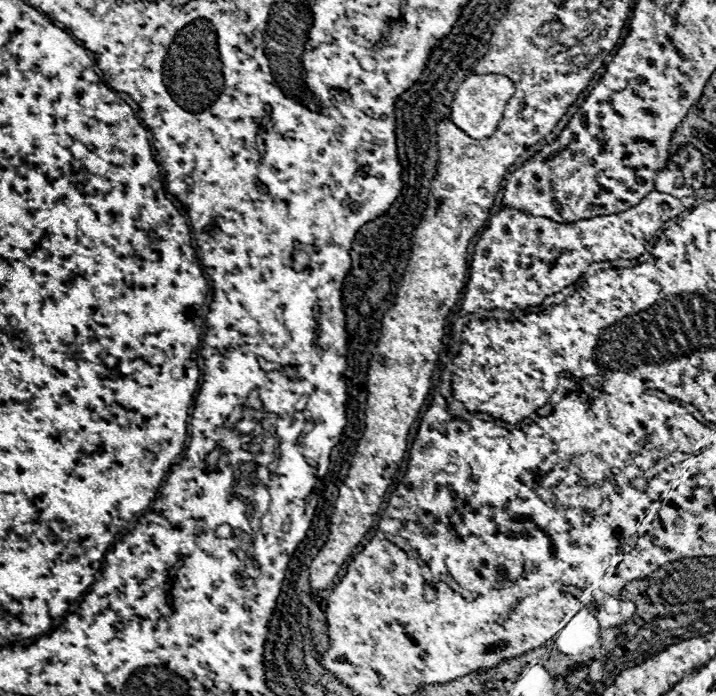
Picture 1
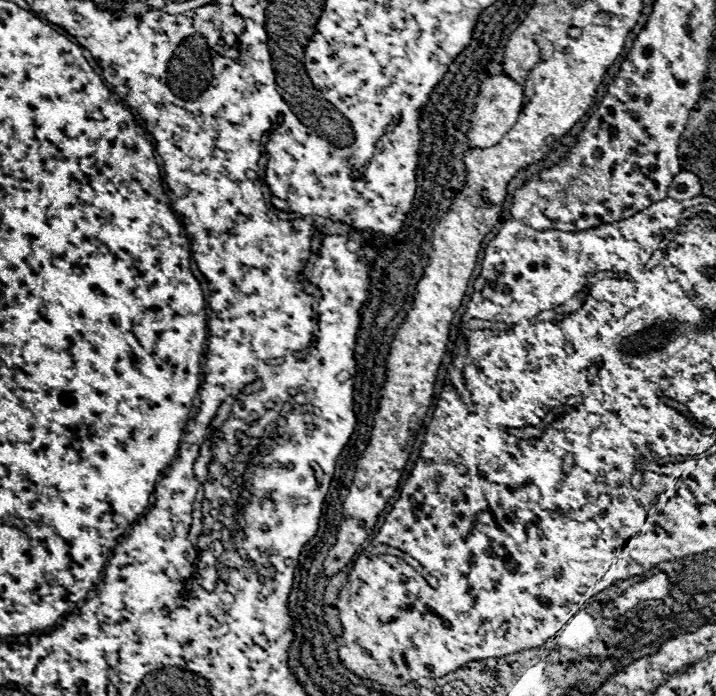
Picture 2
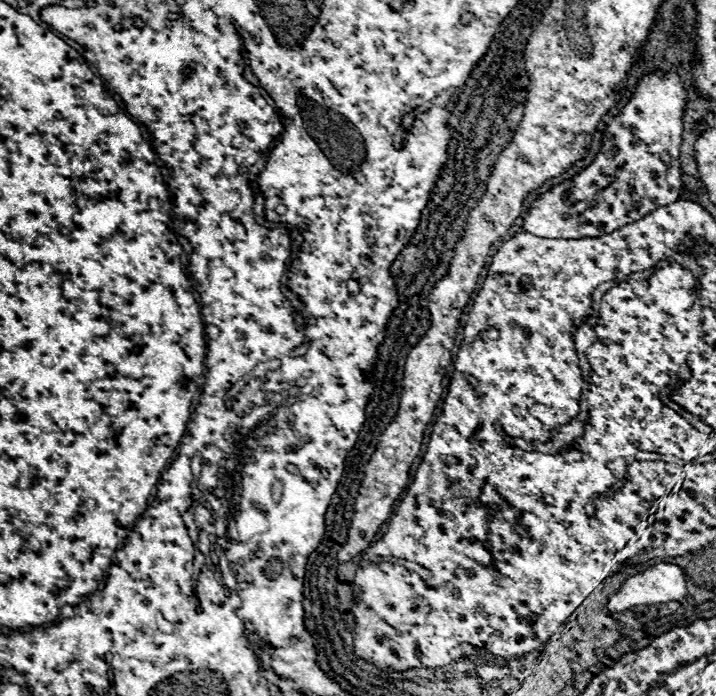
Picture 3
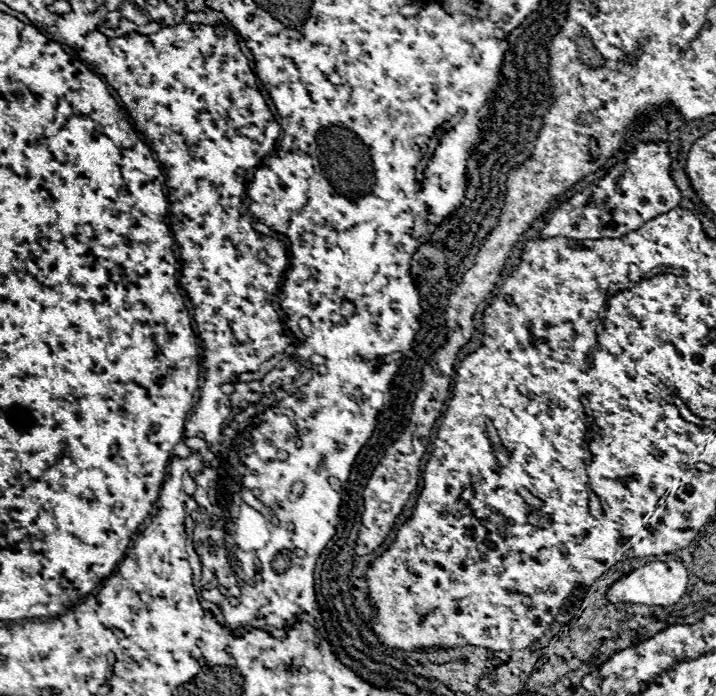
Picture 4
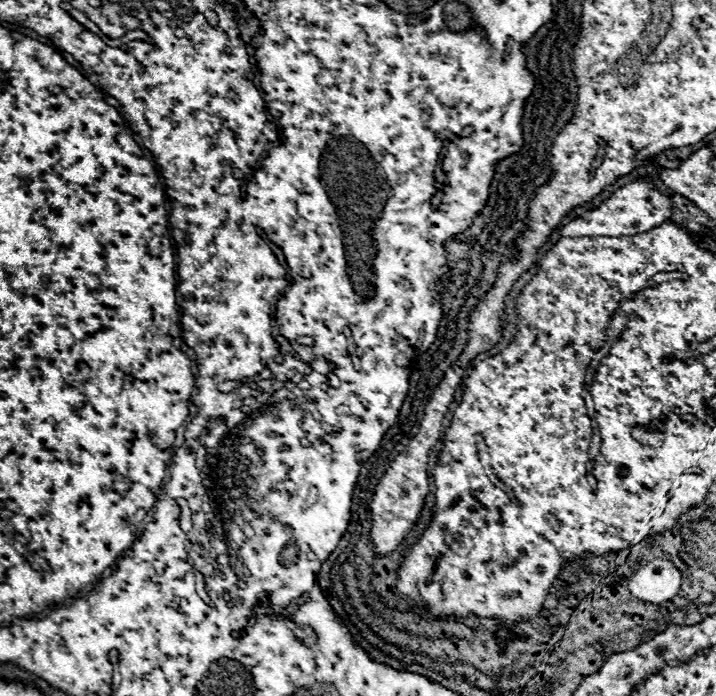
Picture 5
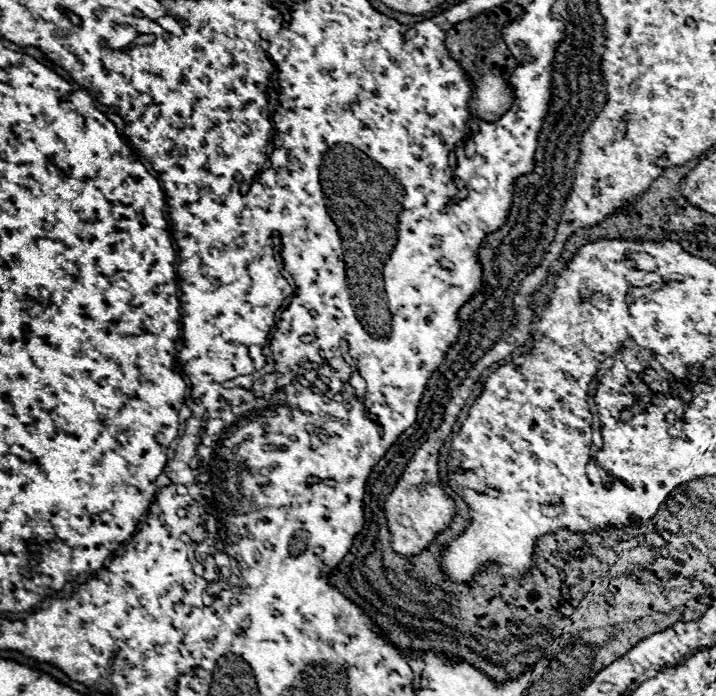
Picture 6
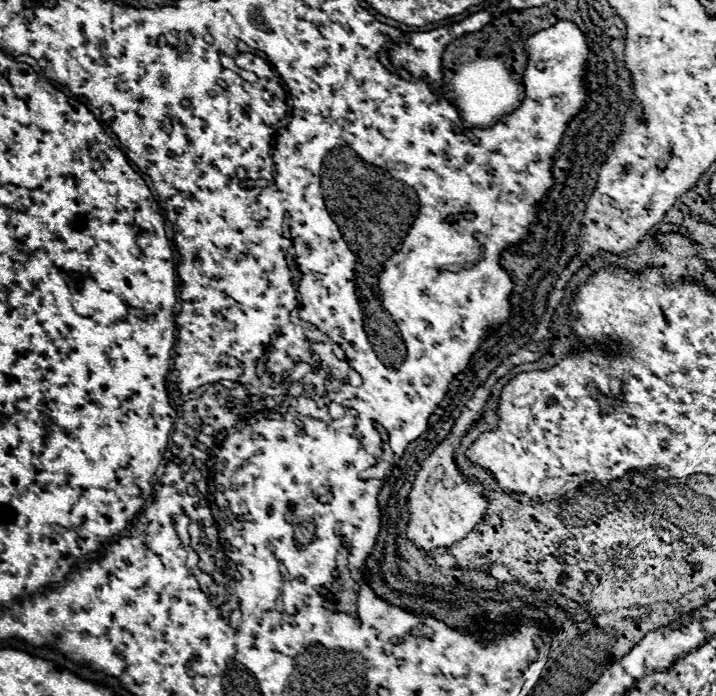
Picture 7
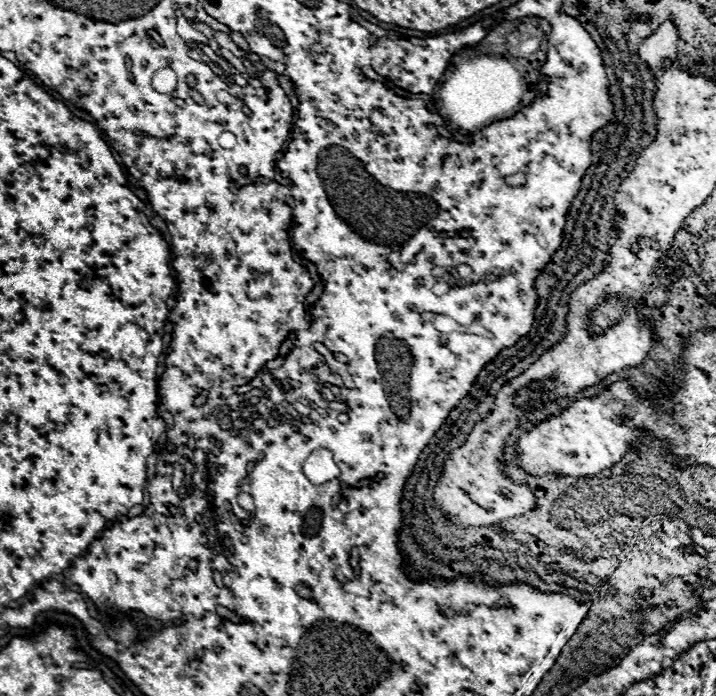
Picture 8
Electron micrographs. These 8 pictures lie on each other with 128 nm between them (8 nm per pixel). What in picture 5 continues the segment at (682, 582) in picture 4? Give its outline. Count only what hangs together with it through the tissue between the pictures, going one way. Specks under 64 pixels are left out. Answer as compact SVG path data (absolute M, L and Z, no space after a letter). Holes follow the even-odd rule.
M652 560L646 566L642 566L630 580L628 592L630 596L652 602L652 604L664 604L672 600L682 586L682 574L670 560Z

